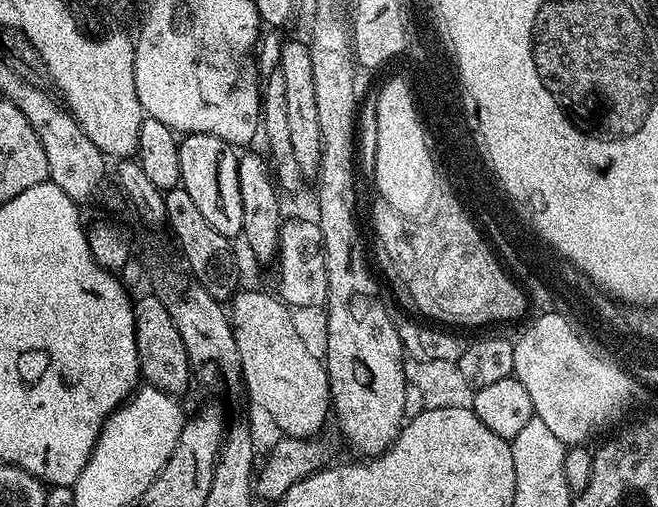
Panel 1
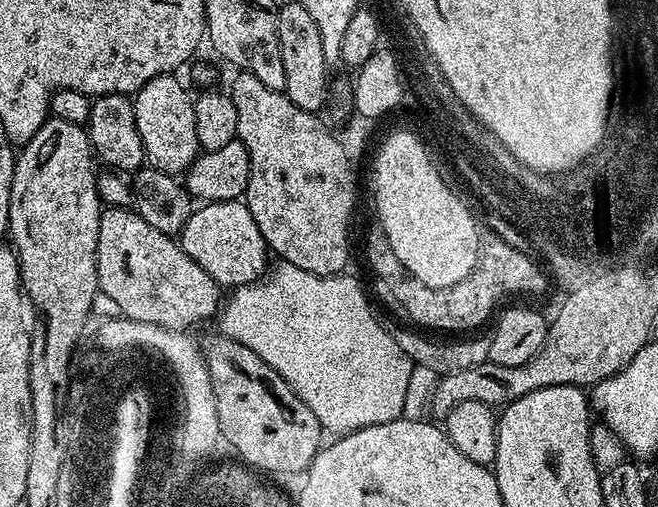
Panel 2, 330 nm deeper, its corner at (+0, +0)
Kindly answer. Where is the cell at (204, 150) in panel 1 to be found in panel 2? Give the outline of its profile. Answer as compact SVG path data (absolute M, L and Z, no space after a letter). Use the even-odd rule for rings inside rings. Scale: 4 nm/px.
M175 75L159 76L146 82L134 93L134 122L138 122L138 134L142 134L145 161L151 167L179 177L187 173L202 149L198 142L198 130L194 126L193 97L176 81Z

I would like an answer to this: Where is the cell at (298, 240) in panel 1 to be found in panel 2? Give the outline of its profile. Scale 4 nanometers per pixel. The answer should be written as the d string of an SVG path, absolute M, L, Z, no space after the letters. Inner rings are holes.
M243 199L201 203L180 231L178 243L187 256L194 258L194 262L210 274L210 278L228 290L255 284L270 268L270 249Z

